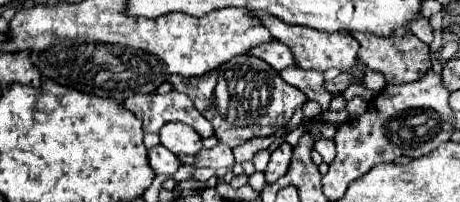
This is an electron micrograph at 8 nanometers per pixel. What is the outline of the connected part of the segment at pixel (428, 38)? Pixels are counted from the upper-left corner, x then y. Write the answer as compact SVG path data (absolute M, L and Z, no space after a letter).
M427 18L425 20L419 20L419 24L411 24L411 32L419 40L423 40L425 44L431 44L433 42L433 30L431 30L431 24L429 24Z

